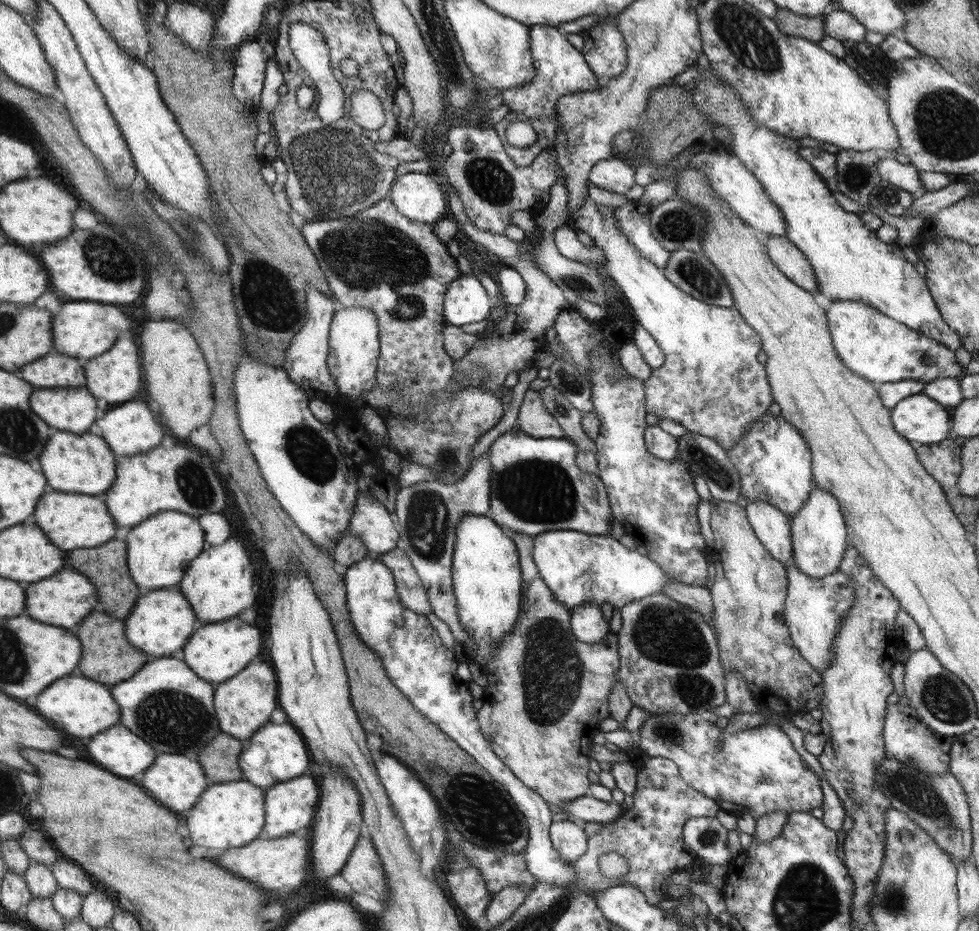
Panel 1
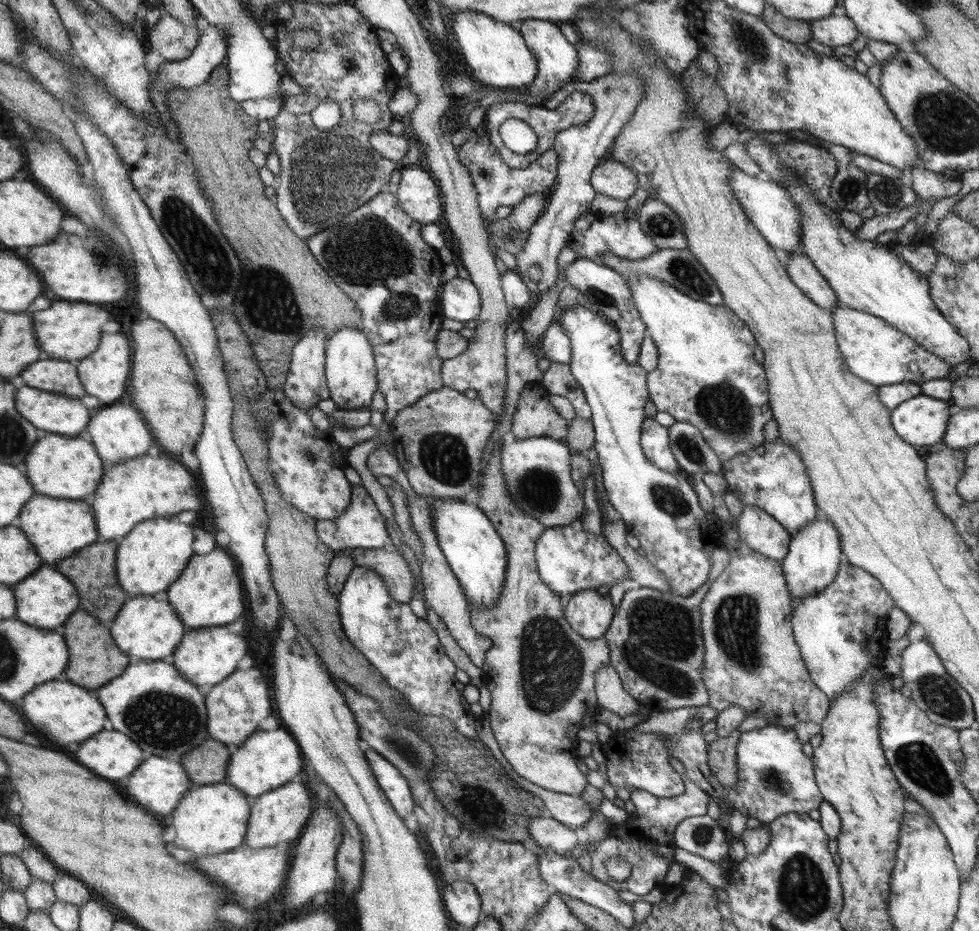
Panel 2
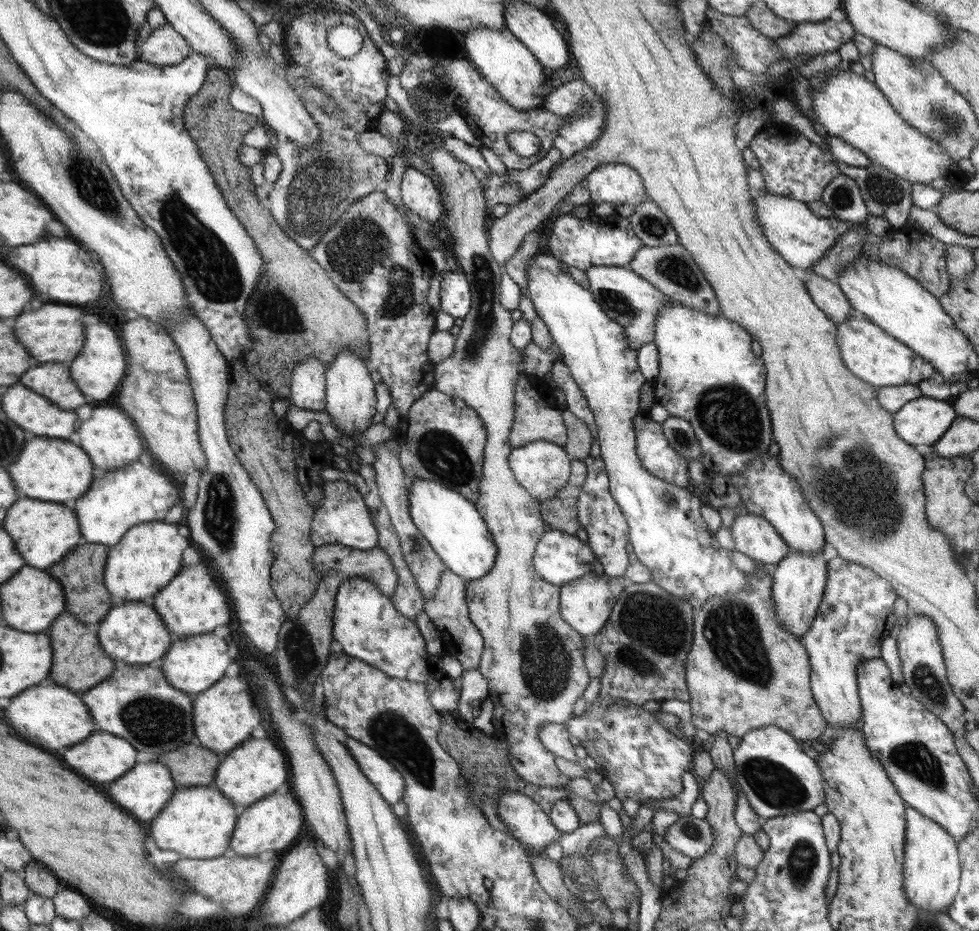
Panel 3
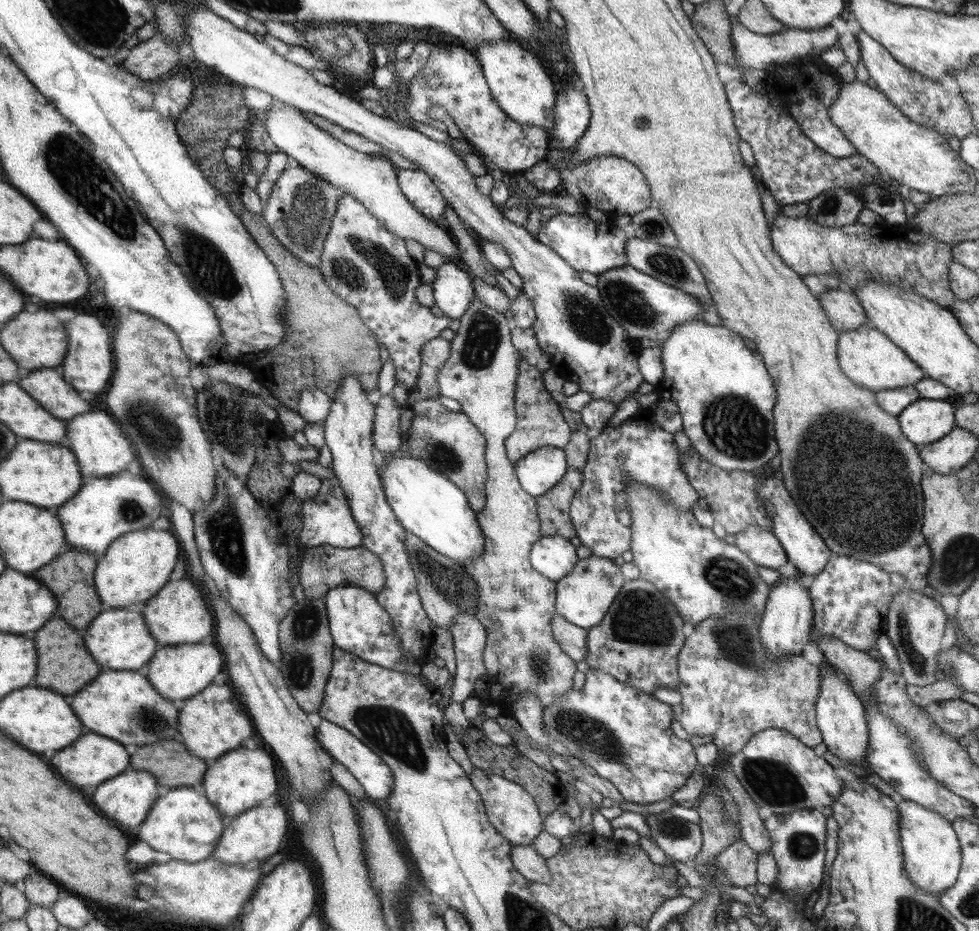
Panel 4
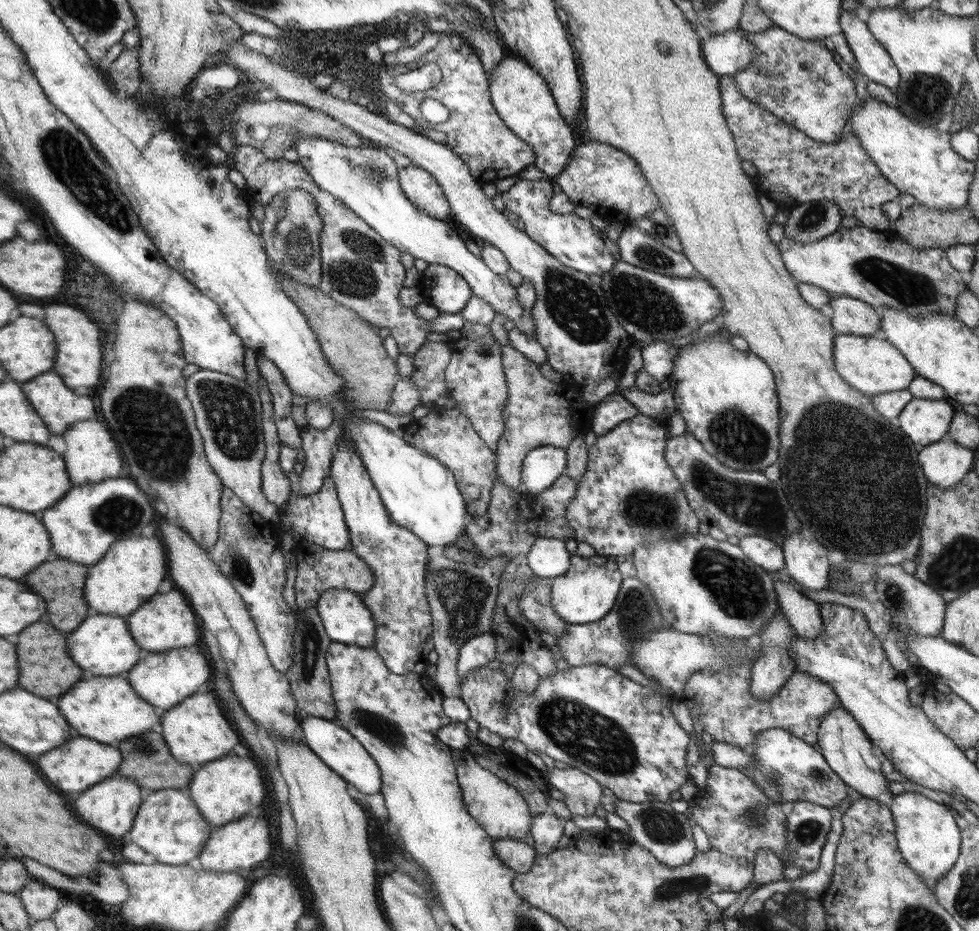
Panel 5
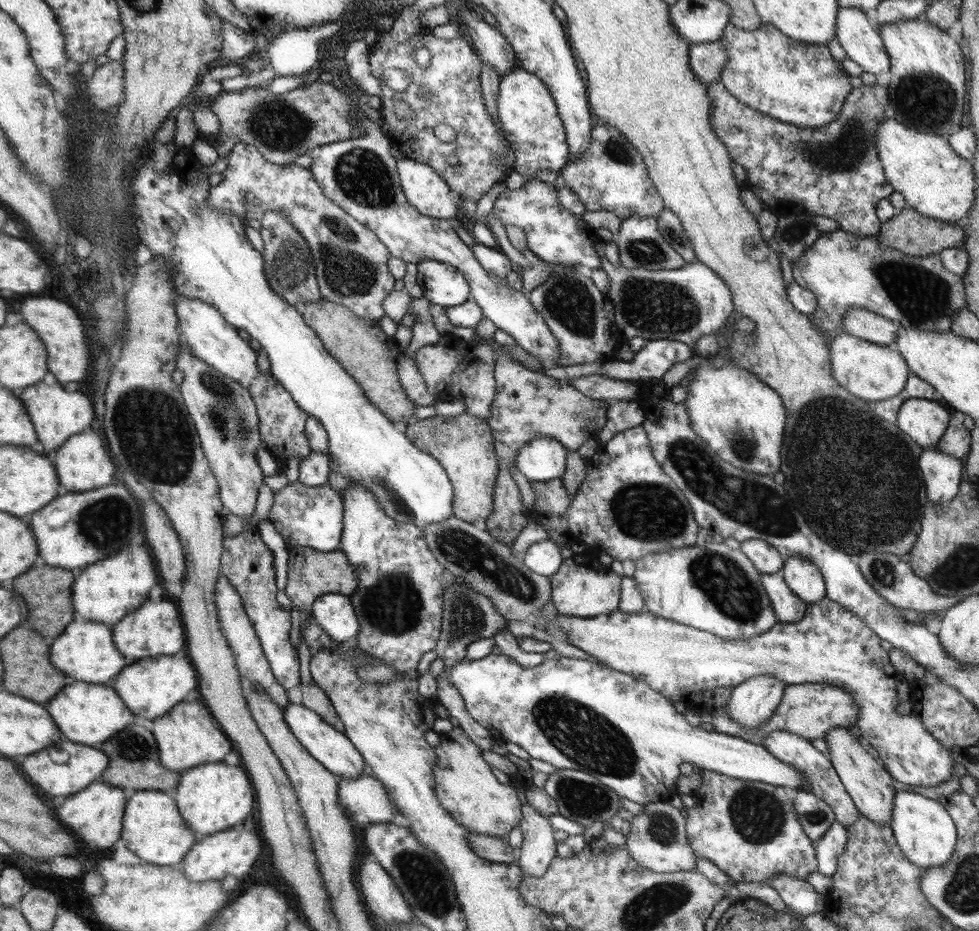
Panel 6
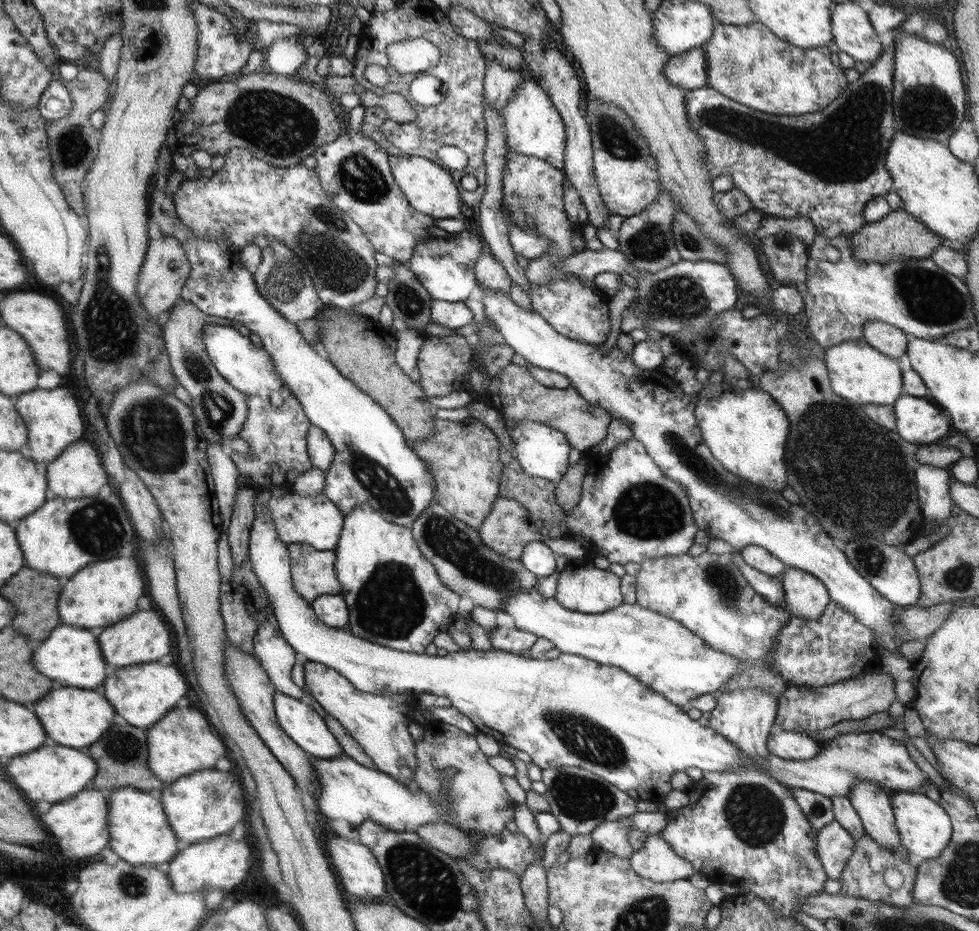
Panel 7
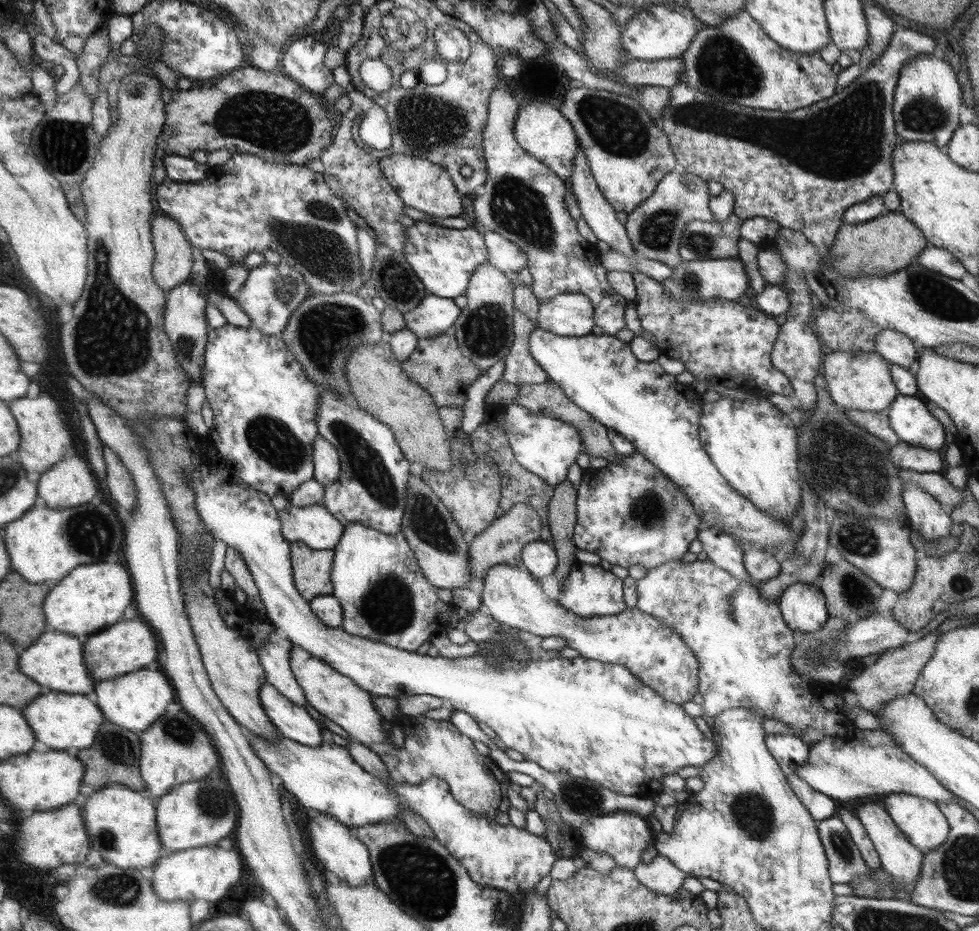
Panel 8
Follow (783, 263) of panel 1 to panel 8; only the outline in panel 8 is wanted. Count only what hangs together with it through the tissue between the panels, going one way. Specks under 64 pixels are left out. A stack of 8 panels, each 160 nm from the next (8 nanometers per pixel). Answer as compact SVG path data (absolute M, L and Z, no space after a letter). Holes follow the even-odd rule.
M892 330L878 333L875 345L875 352L888 362L908 369L912 362L916 362L920 351L908 336Z

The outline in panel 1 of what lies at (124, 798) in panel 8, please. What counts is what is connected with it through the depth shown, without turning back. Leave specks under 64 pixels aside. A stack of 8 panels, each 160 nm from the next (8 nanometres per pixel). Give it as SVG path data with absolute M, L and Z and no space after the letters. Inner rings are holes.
M244 778L234 782L212 783L196 805L185 812L185 824L192 844L206 846L212 854L250 845L266 824L265 790Z

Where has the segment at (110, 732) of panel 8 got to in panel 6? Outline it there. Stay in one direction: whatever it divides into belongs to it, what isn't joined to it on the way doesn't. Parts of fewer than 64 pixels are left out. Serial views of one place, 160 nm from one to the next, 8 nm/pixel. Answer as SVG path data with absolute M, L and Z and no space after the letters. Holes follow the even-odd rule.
M132 723L126 729L120 730L106 742L100 750L108 754L110 762L102 774L102 781L120 788L132 788L132 790L157 790L172 792L179 784L178 770L168 770L159 759L159 747L155 735L144 726Z

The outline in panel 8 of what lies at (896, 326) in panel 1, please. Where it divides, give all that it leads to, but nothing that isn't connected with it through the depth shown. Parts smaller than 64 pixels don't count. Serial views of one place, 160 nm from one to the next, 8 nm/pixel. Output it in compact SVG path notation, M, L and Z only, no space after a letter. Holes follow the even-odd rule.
M838 350L824 352L820 369L832 400L842 409L885 412L899 393L890 376L889 364L876 352L852 354Z

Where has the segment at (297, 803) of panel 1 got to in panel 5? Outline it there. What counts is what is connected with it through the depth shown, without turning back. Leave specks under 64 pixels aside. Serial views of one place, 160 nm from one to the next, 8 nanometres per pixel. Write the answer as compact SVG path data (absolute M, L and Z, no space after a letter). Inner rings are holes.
M244 816L238 822L215 828L211 832L207 844L204 845L198 860L204 870L210 872L236 872L236 868L254 868L262 860L266 860L272 852L272 828L266 818Z

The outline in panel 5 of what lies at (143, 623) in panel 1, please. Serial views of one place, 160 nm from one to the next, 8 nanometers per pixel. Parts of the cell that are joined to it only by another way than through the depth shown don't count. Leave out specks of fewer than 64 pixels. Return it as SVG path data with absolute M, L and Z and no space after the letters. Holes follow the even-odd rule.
M89 614L74 632L67 634L67 651L72 660L84 671L83 680L92 677L118 677L135 668L143 652L132 638L130 626L122 616Z

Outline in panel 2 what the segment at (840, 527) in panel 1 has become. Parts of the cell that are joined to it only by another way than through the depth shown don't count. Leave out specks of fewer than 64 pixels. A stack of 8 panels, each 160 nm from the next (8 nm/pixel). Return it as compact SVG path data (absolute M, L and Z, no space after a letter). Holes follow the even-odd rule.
M818 508L816 520L791 538L788 554L781 562L782 571L792 599L804 599L820 593L820 590L824 590L836 579L841 564L840 556L842 556L840 535L835 525L827 520L825 514Z

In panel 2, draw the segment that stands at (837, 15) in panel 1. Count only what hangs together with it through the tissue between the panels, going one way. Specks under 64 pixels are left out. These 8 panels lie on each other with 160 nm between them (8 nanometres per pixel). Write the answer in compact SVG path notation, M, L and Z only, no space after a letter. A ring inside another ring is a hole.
M830 15L828 18L809 21L812 39L826 46L846 46L858 38L856 25L847 15Z

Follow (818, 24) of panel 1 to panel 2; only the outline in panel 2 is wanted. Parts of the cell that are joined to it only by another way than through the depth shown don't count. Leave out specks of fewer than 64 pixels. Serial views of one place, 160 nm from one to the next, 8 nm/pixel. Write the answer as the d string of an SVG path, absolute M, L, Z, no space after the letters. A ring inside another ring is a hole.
M767 4L759 17L776 36L784 40L802 44L812 39L809 21L786 18L772 5Z

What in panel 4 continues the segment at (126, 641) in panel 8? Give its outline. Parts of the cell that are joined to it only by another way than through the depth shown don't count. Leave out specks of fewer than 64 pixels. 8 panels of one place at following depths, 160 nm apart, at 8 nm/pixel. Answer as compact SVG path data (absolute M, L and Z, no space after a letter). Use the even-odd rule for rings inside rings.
M185 576L178 581L168 582L159 594L142 606L143 617L146 618L148 630L160 646L196 644L202 638L215 632L215 619L212 608L208 607L206 595L192 577Z

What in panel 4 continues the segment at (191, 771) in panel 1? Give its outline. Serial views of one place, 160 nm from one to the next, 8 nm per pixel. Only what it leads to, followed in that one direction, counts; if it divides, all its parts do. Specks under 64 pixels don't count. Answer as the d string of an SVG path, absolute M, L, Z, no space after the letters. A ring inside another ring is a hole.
M128 768L126 772L112 778L112 782L104 782L104 786L100 786L96 794L92 794L92 804L114 824L124 826L124 828L134 828L134 824L138 826L147 820L152 805L157 801L161 791L162 788L156 782L154 774L145 770Z

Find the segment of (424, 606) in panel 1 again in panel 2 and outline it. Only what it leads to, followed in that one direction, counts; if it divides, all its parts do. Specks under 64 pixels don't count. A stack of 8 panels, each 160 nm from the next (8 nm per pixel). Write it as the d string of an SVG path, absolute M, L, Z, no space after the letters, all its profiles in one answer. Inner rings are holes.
M346 549L352 555L356 567L364 567L375 571L384 579L392 599L408 605L413 598L415 578L410 566L399 551L378 549Z

